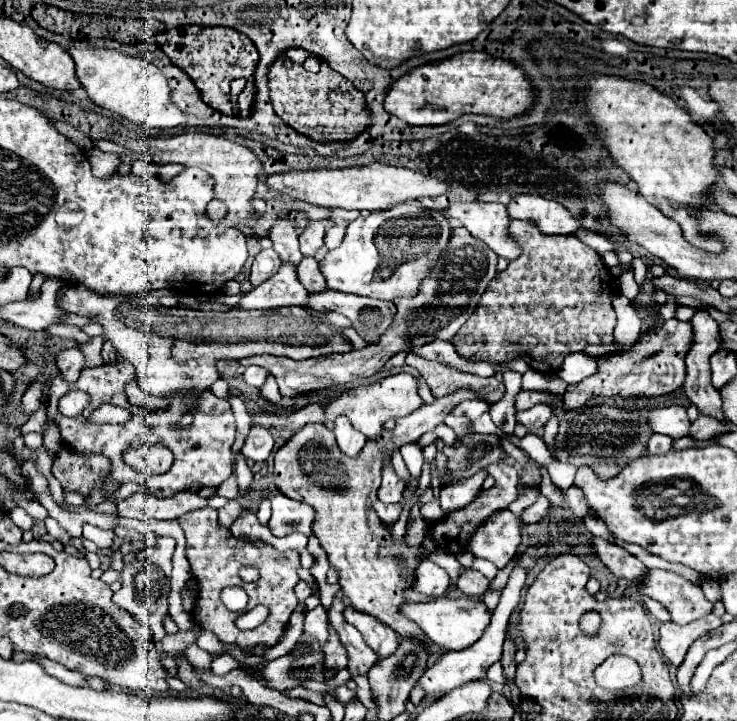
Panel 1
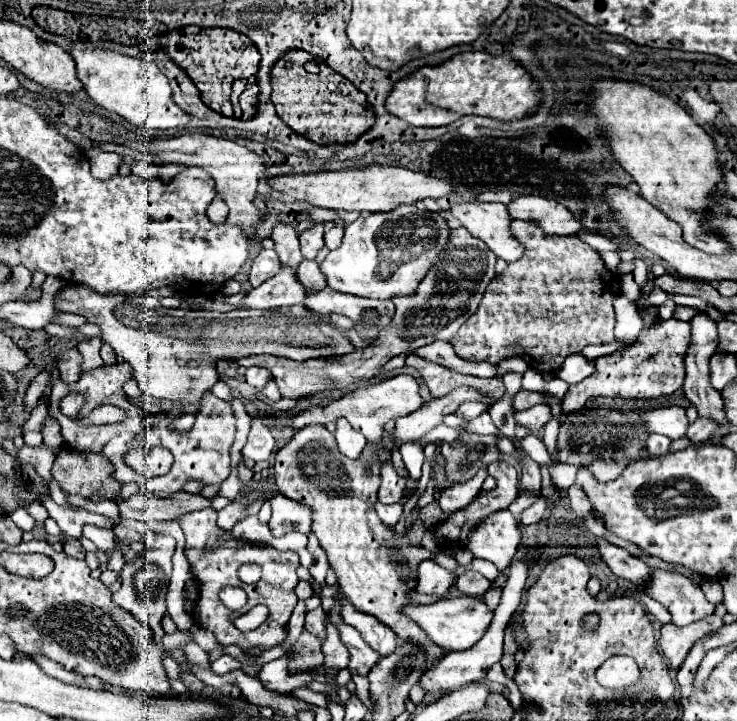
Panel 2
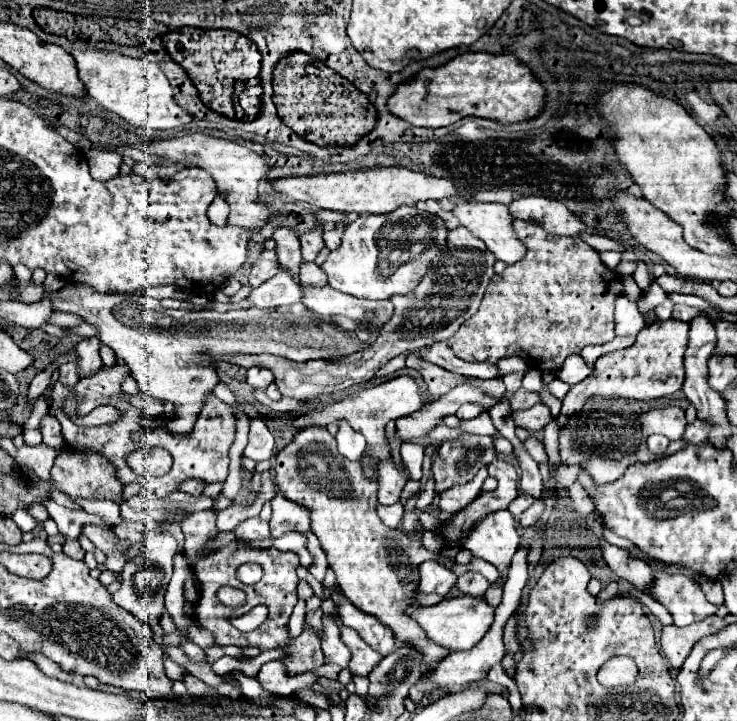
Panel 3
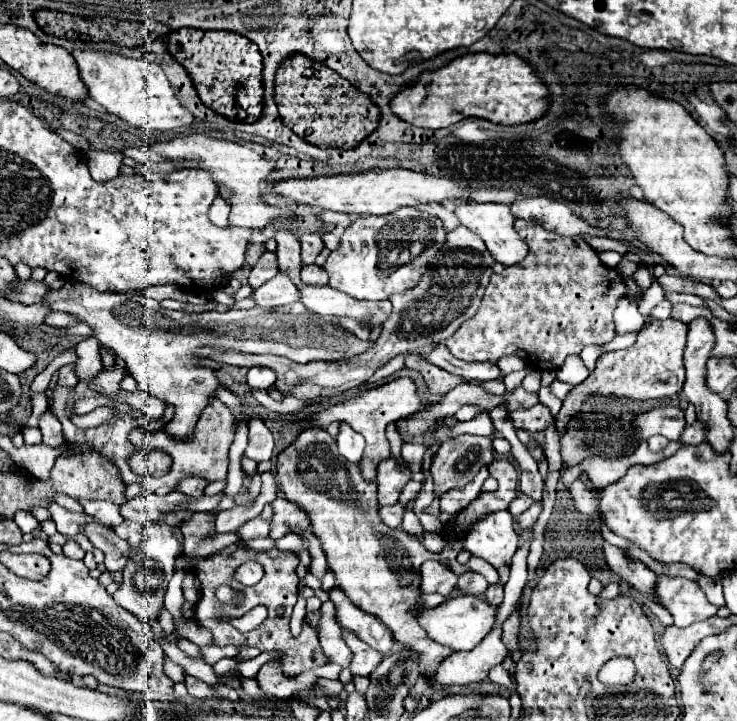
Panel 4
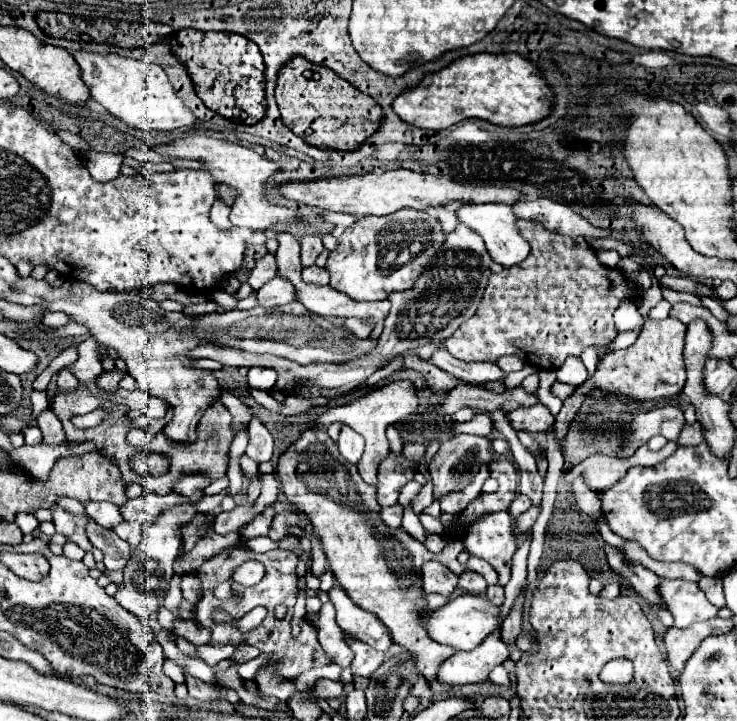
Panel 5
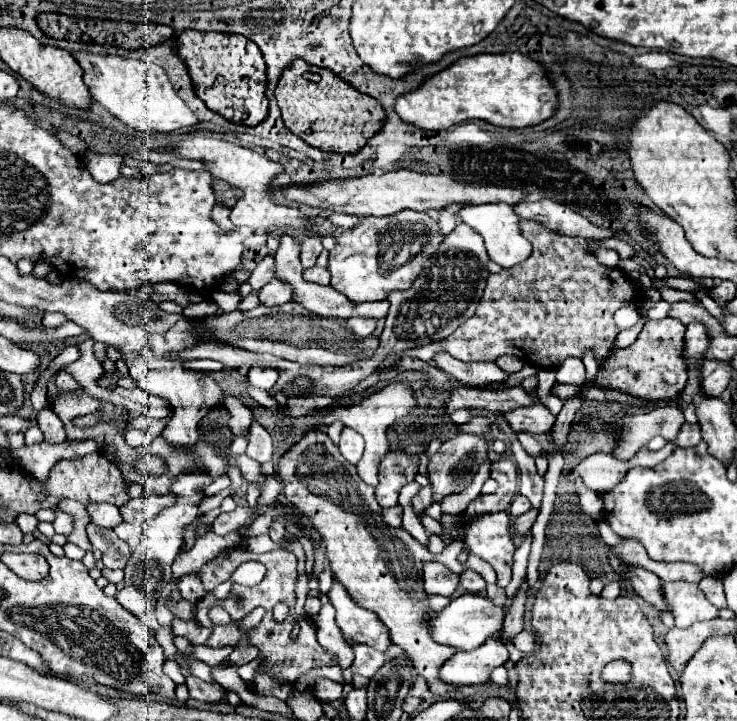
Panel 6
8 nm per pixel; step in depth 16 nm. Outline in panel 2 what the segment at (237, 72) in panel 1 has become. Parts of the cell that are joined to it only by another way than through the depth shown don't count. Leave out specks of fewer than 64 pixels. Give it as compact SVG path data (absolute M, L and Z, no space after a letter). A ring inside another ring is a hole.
M184 26L184 28L176 28L162 34L158 40L164 46L164 52L172 58L172 62L184 68L186 74L192 78L206 106L210 106L212 110L224 116L236 116L242 120L248 120L256 114L256 96L260 94L260 88L256 84L260 52L252 44L252 40L248 40L248 36L228 30L228 28ZM234 80L246 80L248 84L248 88L240 94L238 104L232 102Z

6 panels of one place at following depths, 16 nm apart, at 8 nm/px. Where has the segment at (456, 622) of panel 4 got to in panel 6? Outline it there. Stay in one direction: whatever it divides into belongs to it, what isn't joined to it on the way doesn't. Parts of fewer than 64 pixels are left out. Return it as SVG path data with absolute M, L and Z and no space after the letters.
M464 594L460 598L454 598L444 608L444 612L434 614L428 624L432 624L430 630L436 642L454 646L456 650L474 650L482 646L488 638L494 638L502 644L510 644L504 638L504 610L492 604L492 600L488 600L484 594Z

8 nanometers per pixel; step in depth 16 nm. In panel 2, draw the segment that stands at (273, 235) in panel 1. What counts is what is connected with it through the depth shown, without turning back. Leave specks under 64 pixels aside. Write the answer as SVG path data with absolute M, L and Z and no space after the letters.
M276 224L274 232L272 232L272 240L276 242L274 250L278 252L280 264L290 266L294 272L298 272L298 264L302 262L302 254L300 254L296 230L288 224Z

